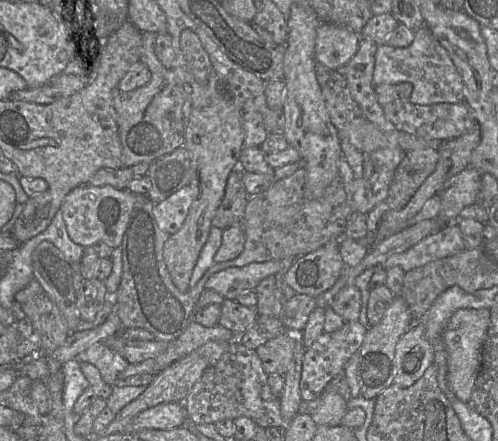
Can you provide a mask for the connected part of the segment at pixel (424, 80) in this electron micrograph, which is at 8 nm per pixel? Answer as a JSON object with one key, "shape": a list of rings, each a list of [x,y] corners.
{"shape":[[[426,26],[415,31],[414,40],[407,47],[392,47],[388,44],[377,47],[372,81],[374,86],[411,83],[413,90],[408,100],[413,104],[464,102],[463,80],[448,52]]]}

